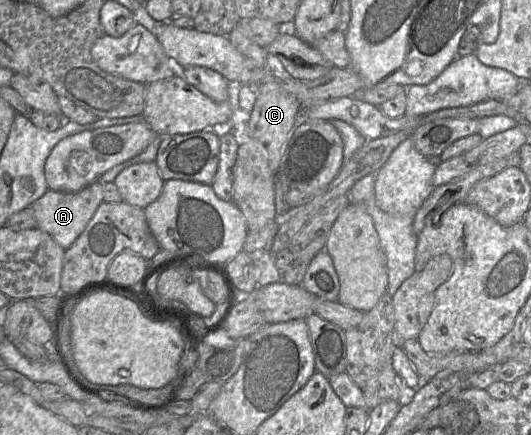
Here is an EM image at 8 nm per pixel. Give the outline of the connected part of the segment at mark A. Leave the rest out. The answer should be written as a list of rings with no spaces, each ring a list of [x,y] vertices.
[[[99,181],[78,192],[58,192],[48,189],[31,204],[36,219],[36,228],[49,234],[64,250],[68,249],[84,231],[103,199],[103,184]]]

